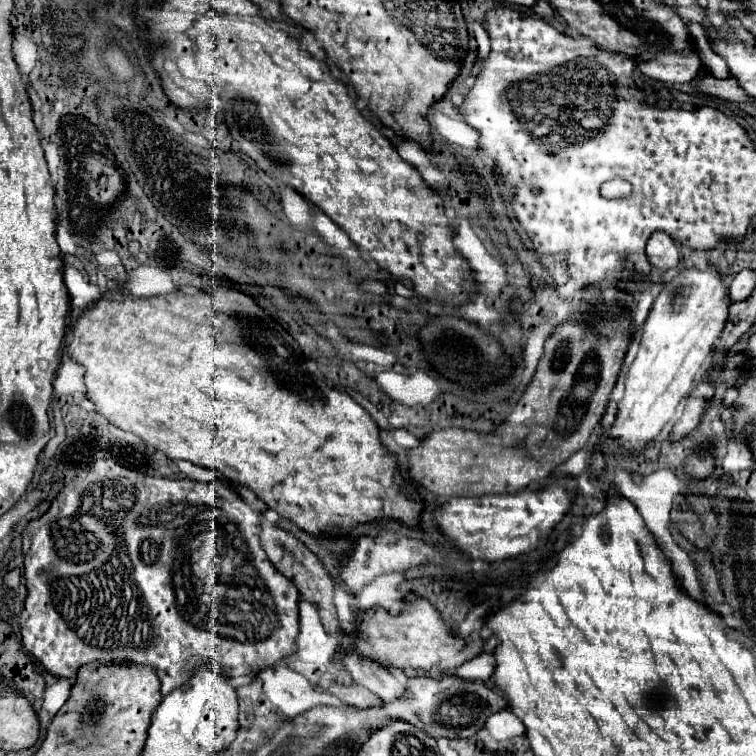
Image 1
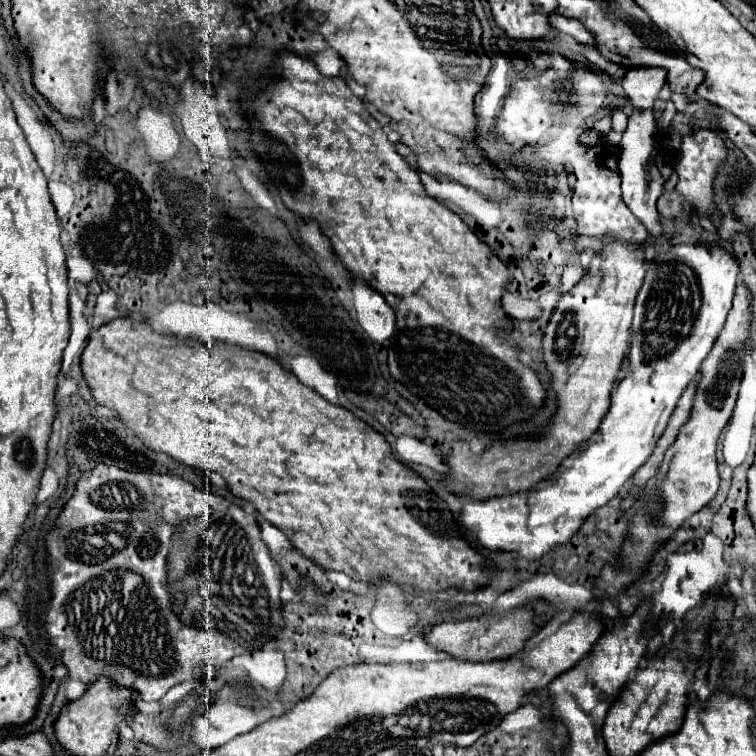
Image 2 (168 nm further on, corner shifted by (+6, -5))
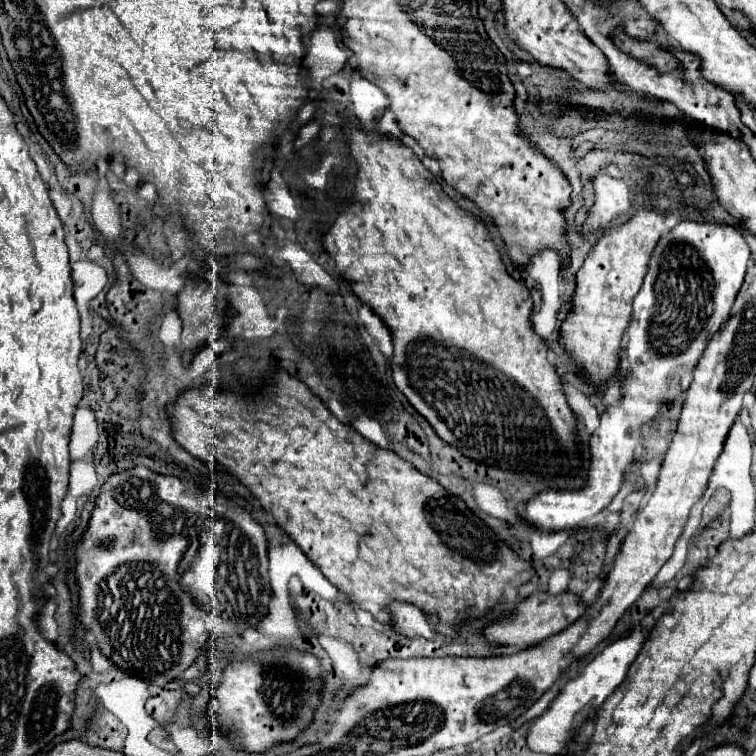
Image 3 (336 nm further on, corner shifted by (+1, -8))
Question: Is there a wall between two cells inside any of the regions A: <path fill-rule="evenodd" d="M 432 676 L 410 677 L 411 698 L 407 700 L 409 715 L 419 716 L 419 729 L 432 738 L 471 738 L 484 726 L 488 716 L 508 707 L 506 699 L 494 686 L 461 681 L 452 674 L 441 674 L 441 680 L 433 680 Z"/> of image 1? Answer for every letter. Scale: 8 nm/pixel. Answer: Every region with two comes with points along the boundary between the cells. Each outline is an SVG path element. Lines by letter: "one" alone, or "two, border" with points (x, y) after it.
A: one

